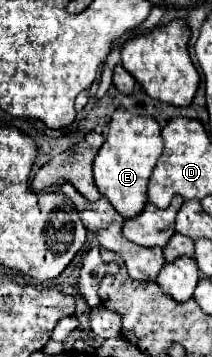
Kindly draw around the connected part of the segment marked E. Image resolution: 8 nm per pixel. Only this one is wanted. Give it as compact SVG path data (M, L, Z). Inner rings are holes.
M122 107L114 111L108 137L94 159L94 181L98 191L124 219L140 215L144 203L148 203L148 179L162 149L164 143L160 135L160 125L152 117L136 117Z

